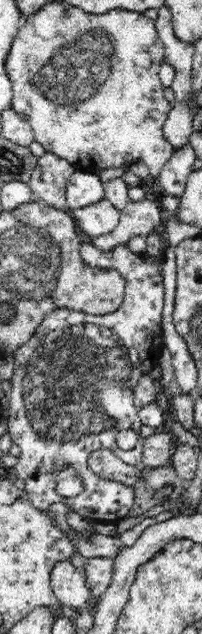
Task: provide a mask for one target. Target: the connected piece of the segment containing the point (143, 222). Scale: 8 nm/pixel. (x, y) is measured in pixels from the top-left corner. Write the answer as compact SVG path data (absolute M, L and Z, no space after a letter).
M150 199L129 201L123 210L120 210L119 224L107 234L88 240L98 249L105 252L113 250L119 245L126 245L133 236L146 237L148 234L162 230L163 216L155 202Z

